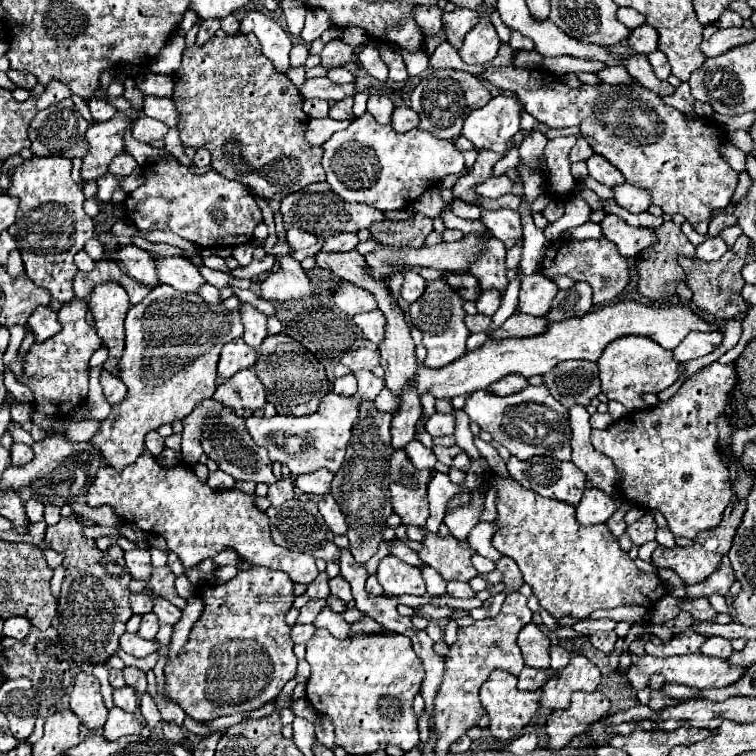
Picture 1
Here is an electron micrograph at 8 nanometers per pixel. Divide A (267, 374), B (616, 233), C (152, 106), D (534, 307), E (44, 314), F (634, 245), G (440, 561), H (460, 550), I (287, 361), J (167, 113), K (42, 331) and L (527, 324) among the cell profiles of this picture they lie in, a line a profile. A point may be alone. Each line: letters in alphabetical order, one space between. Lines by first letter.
A I
B F
C J
D
E K
G H
L

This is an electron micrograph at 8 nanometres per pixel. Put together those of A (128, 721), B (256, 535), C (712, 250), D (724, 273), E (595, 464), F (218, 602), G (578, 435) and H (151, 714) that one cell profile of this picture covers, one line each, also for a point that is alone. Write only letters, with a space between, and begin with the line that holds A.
A
B
C
D
E G
F
H

